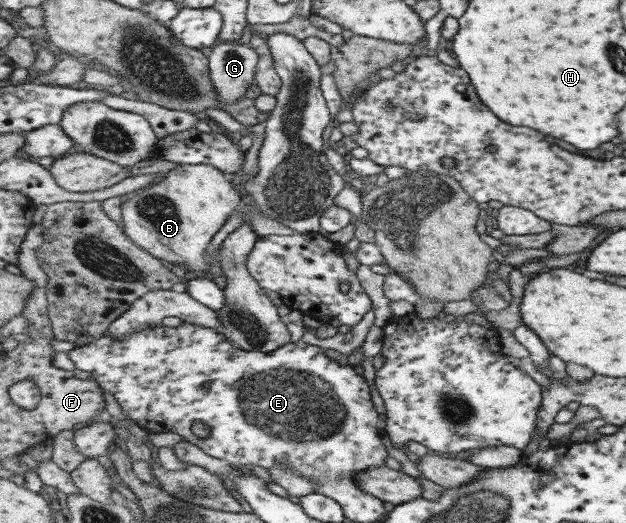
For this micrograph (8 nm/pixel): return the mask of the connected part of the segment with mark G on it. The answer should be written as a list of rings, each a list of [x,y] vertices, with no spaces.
[[[236,41],[223,42],[207,51],[209,56],[210,76],[219,91],[218,108],[228,109],[246,90],[256,83],[257,66],[260,56],[249,45]]]

